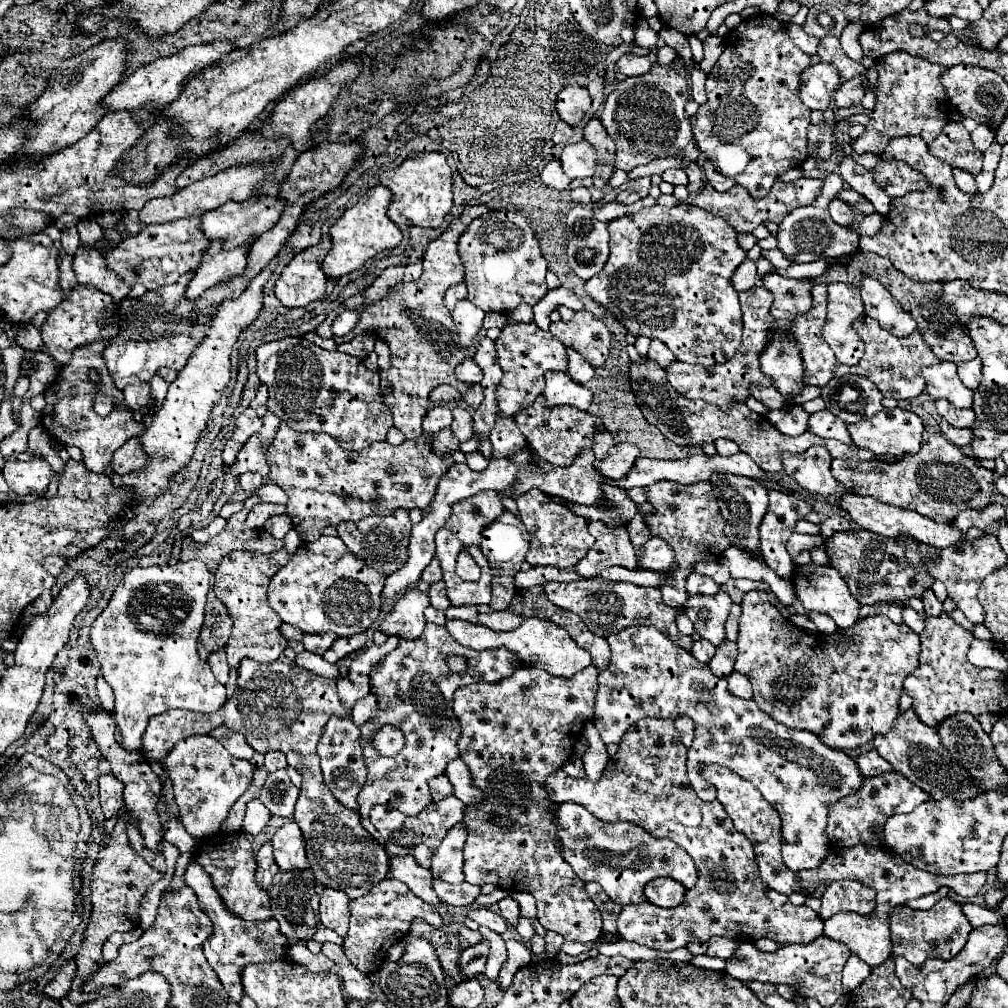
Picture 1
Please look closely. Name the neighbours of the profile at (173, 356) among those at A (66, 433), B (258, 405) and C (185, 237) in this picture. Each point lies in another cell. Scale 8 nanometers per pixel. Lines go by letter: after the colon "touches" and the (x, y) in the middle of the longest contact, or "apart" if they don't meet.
A: touches (108, 368)
B: apart
C: touches (171, 283)

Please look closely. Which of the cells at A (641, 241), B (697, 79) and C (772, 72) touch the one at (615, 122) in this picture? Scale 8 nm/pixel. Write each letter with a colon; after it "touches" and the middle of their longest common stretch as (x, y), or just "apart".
A: apart
B: touches (689, 84)
C: touches (693, 137)

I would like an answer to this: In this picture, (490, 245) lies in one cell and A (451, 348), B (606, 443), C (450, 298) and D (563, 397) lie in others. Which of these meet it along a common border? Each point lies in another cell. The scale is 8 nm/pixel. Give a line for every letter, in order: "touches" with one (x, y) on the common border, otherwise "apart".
A: touches (458, 240)
B: apart
C: touches (466, 289)
D: apart

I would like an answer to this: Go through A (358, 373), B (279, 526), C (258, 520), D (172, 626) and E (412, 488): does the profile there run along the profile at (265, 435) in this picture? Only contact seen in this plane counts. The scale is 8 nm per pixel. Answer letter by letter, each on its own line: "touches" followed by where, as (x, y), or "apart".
A: touches (275, 415)
B: apart
C: apart
D: apart
E: touches (268, 448)

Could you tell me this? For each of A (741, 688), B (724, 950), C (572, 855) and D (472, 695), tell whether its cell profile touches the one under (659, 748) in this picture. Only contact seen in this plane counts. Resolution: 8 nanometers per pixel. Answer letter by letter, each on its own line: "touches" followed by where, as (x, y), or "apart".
A: apart
B: touches (724, 937)
C: touches (643, 830)
D: touches (547, 788)

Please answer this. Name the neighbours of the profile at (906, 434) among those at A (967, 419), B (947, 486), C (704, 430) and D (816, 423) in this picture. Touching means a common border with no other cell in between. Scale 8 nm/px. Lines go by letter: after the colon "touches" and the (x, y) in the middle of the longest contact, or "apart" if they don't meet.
A: apart
B: touches (918, 450)
C: touches (869, 450)
D: touches (852, 438)

